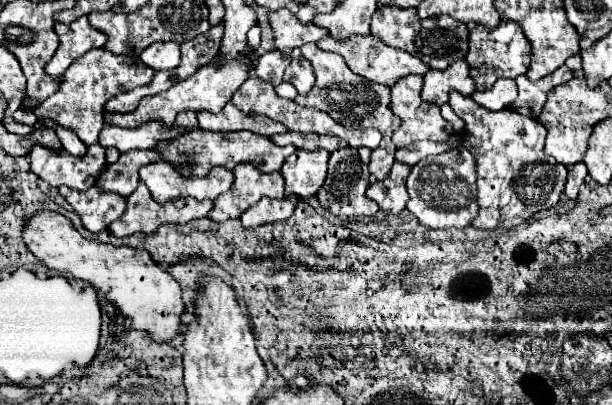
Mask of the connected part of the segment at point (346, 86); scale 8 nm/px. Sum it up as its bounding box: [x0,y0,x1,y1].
[295,44,399,180]

